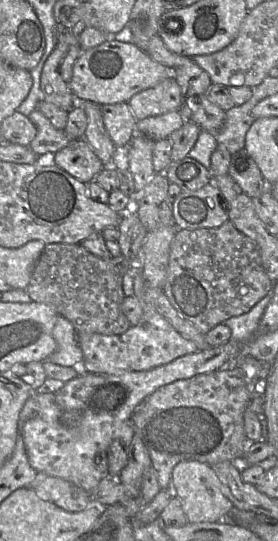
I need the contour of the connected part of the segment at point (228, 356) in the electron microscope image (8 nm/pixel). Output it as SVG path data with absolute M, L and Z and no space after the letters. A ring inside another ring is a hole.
M230 339L227 343L207 347L192 354L179 357L174 361L146 371L127 371L106 374L80 374L78 377L66 382L56 393L56 402L64 412L63 417L69 425L61 423L48 423L39 416L26 421L23 427L23 442L27 457L32 468L67 480L84 490L94 489L101 480L110 476L108 467L108 450L113 440L120 435L124 424L131 421L137 406L153 392L162 386L178 380L192 378L199 374L227 369L230 363L242 353L244 344Z

